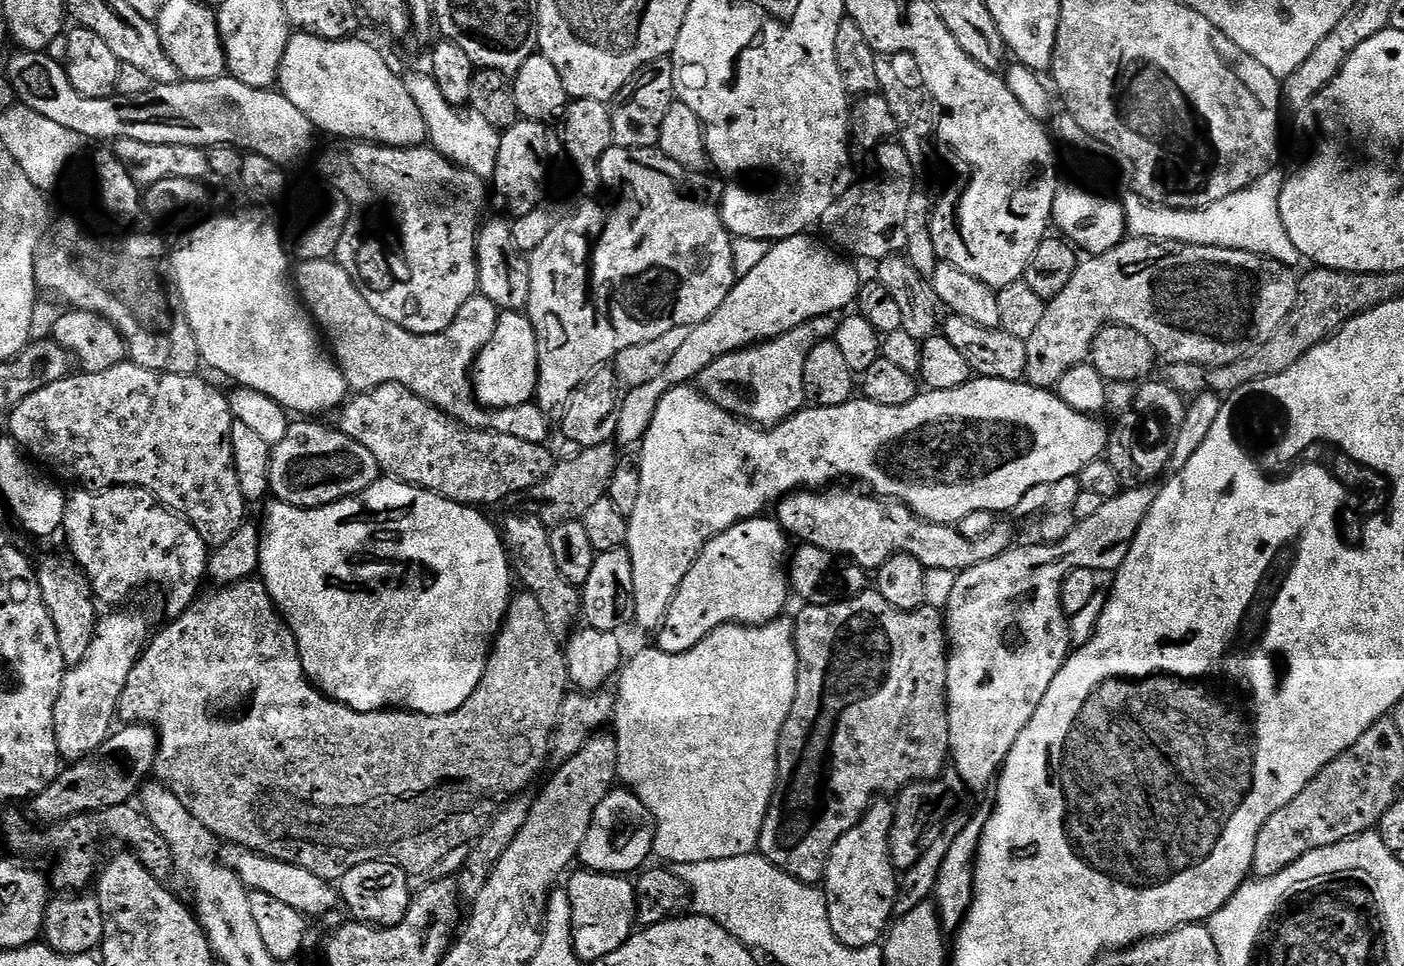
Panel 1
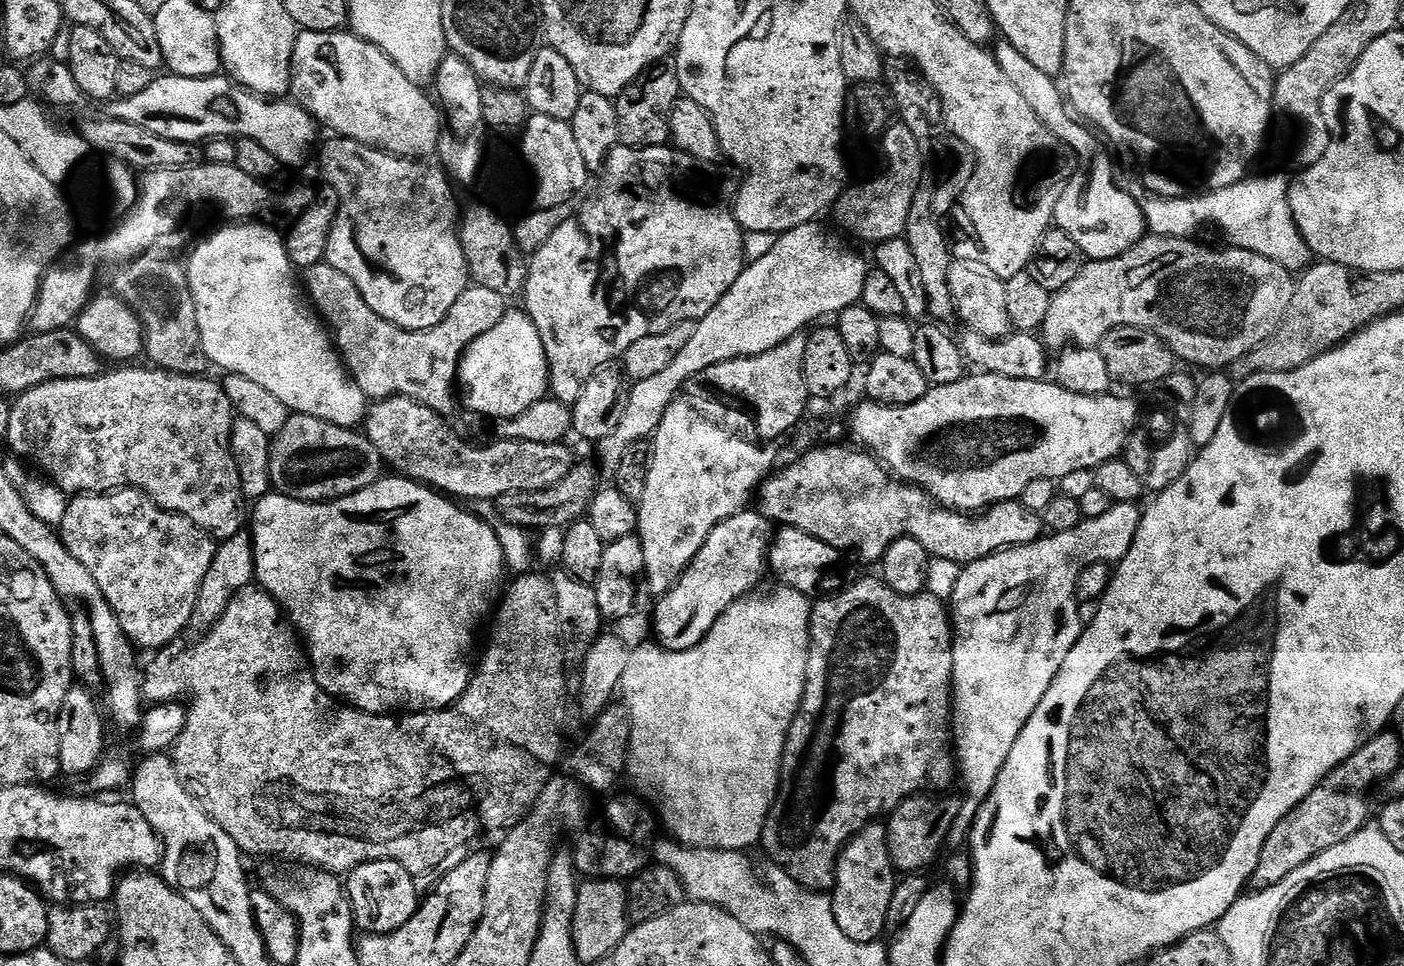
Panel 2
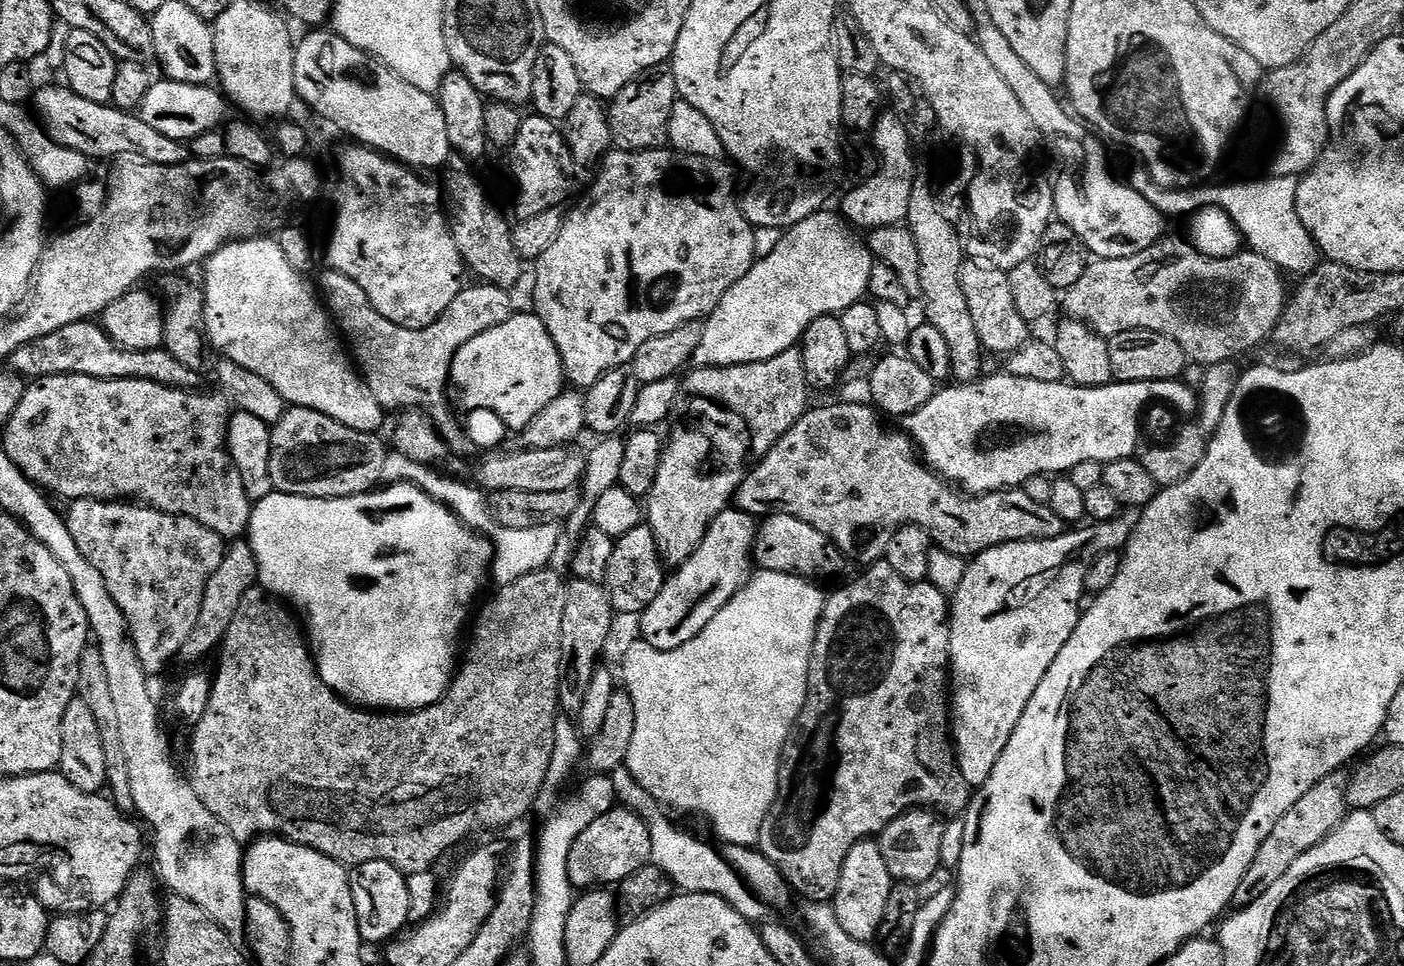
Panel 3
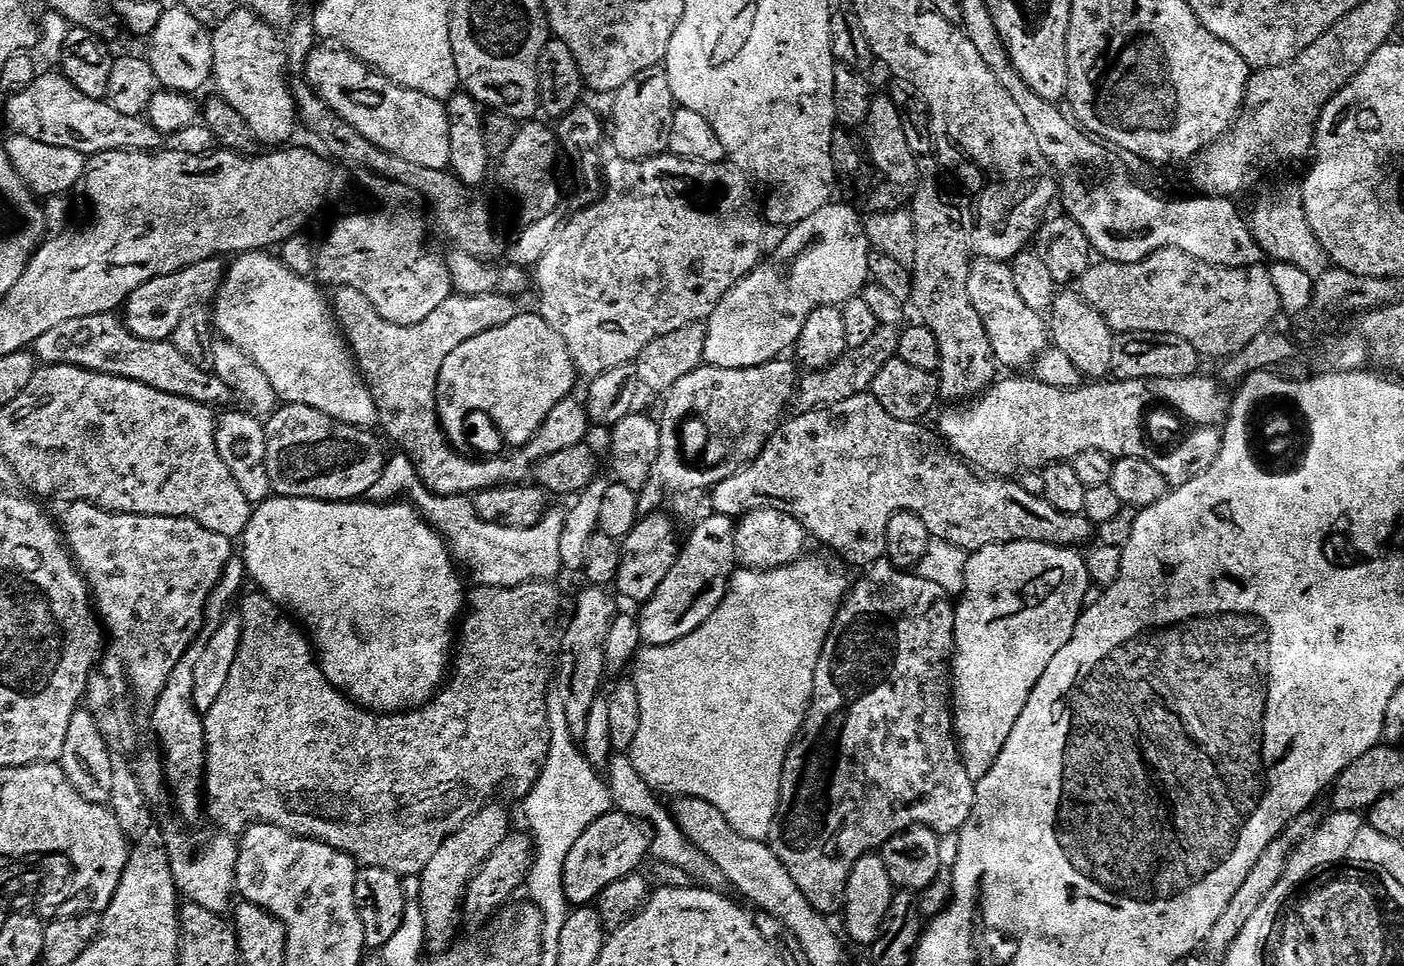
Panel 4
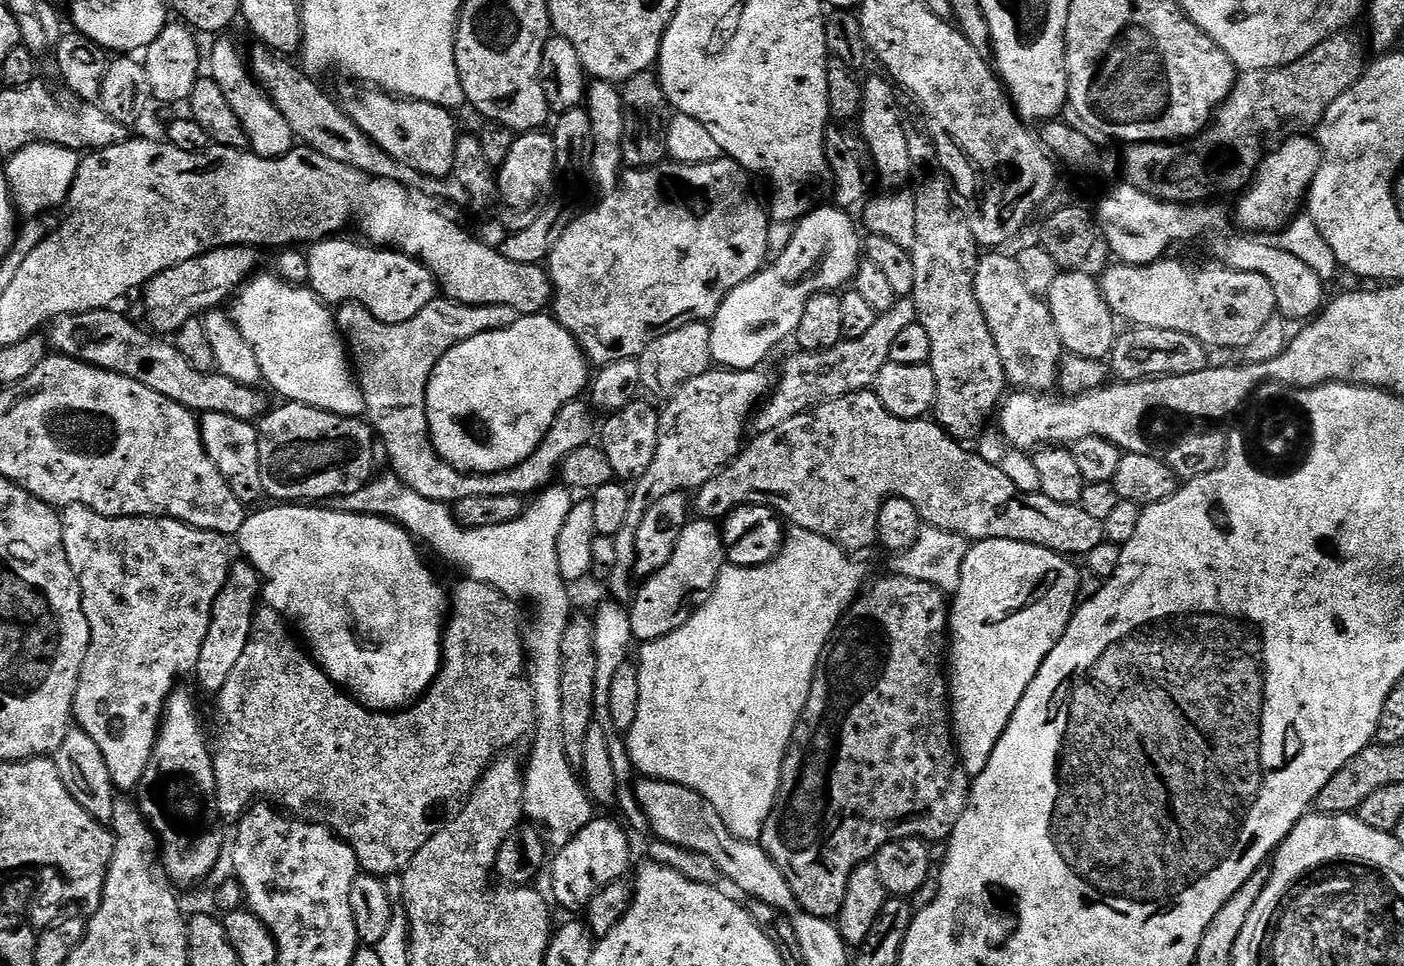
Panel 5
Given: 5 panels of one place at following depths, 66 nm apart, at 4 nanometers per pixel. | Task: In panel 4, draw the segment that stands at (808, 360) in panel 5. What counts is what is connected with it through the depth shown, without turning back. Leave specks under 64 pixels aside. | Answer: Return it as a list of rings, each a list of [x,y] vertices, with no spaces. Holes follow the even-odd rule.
[[[882,326],[863,346],[849,348],[844,356],[838,358],[830,367],[805,371],[798,380],[799,411],[812,412],[816,408],[829,408],[838,402],[846,402],[846,398],[865,395],[871,389],[874,378],[878,378],[878,370],[882,370],[886,362],[897,359],[897,339],[898,332],[895,327]]]

